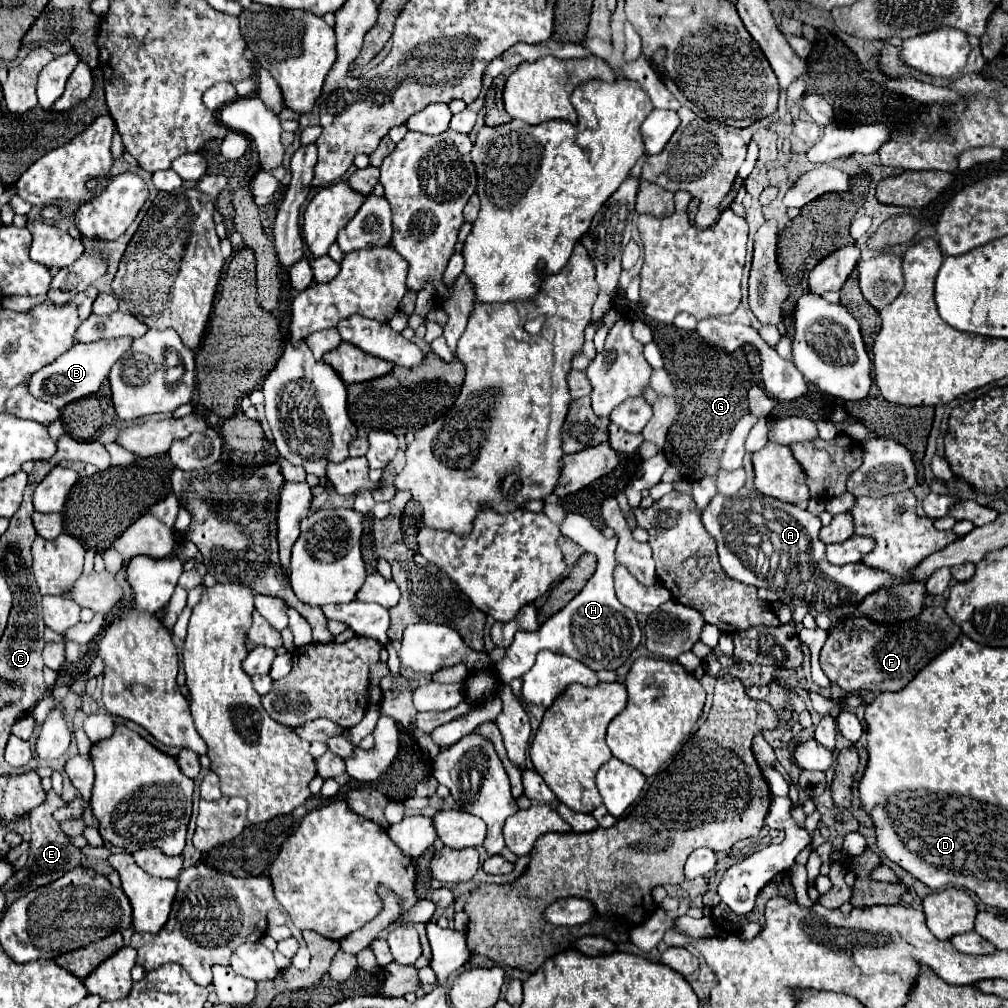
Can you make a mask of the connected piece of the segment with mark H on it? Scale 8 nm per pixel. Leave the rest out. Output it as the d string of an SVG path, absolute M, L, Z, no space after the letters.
M569 512L565 522L561 524L561 534L575 540L585 552L593 552L597 556L597 570L585 588L557 614L553 614L539 630L535 632L517 632L513 644L507 648L507 656L495 664L495 674L503 684L509 684L513 678L521 678L535 662L539 650L551 650L557 654L571 656L581 660L591 670L617 670L629 654L641 642L641 628L633 614L633 610L621 606L613 590L613 566L615 566L615 546L617 536L605 538L585 516Z

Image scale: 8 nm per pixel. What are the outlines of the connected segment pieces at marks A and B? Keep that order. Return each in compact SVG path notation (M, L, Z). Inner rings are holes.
M745 492L745 496L729 498L729 522L725 520L727 496L713 496L711 506L703 510L703 524L717 542L719 562L727 576L777 592L783 604L803 604L817 612L825 608L859 604L867 594L891 586L893 578L881 570L869 568L863 562L835 566L823 554L819 540L821 520L795 504L773 500L759 492ZM727 522L727 524L725 524Z
M115 338L115 340L97 340L89 344L75 344L65 354L55 358L49 366L37 370L29 380L29 392L43 400L51 402L57 408L63 408L69 402L75 402L83 396L95 394L101 382L107 378L111 366L121 358L125 350L129 350L131 338Z

